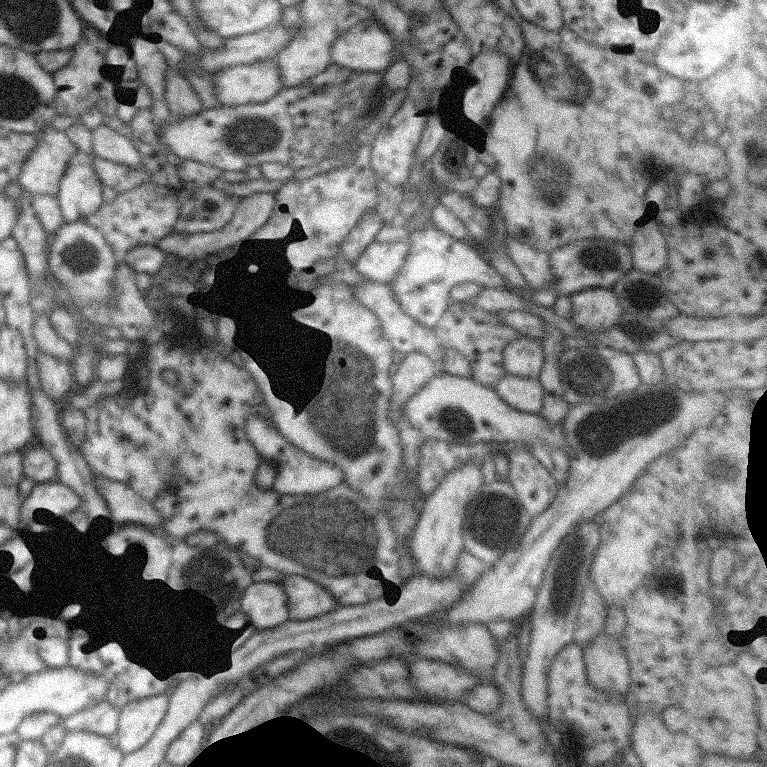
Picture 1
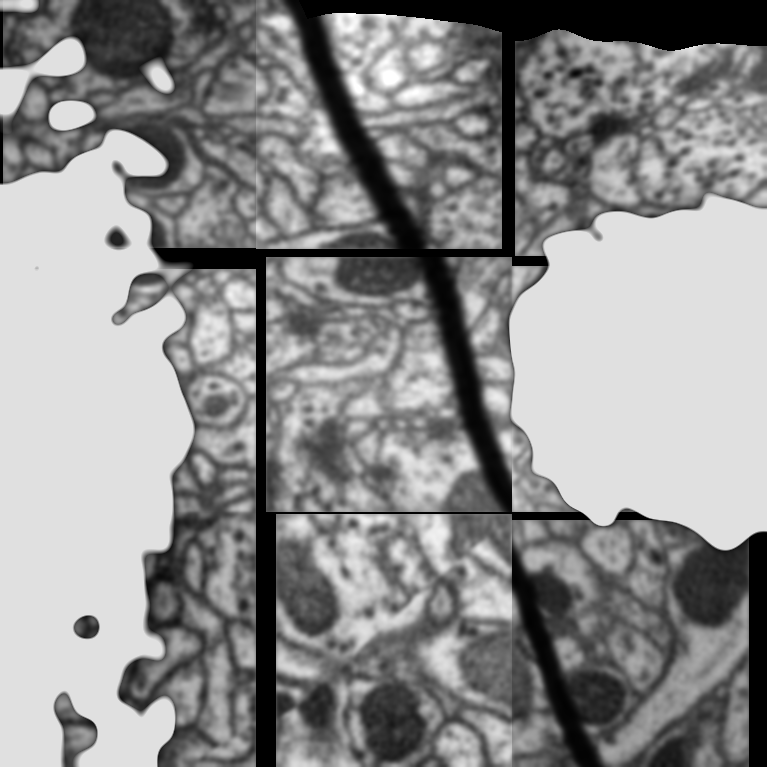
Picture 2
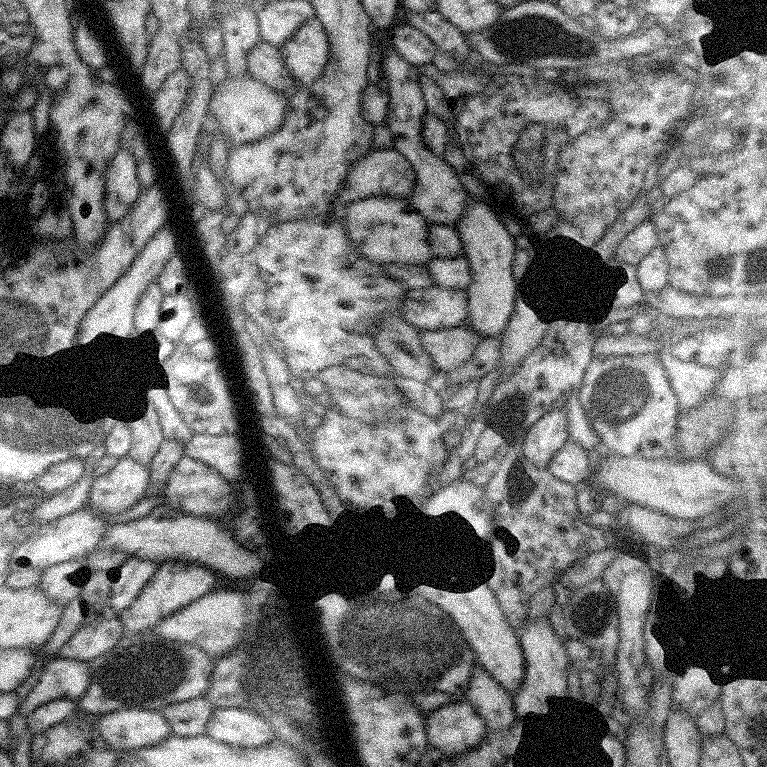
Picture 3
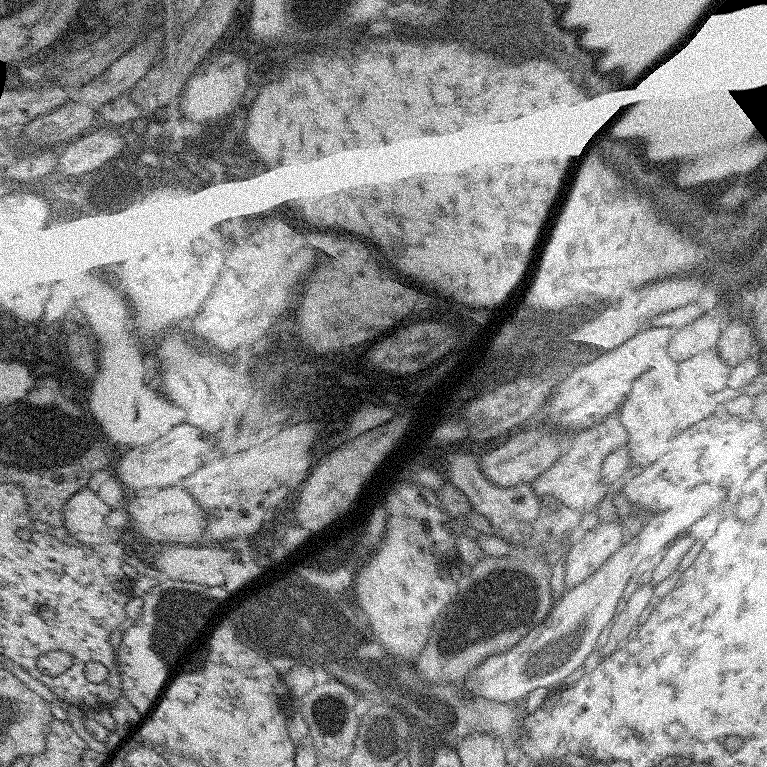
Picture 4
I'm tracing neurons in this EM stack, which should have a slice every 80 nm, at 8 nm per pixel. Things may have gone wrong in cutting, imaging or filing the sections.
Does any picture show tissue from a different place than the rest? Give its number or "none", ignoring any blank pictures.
4

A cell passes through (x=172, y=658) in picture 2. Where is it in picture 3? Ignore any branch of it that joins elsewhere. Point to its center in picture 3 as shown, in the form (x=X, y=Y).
(x=131, y=574)

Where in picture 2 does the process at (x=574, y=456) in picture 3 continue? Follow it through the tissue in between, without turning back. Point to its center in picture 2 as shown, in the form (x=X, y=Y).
(x=609, y=547)

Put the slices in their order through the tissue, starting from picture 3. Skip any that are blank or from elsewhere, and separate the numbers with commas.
3, 1, 2

